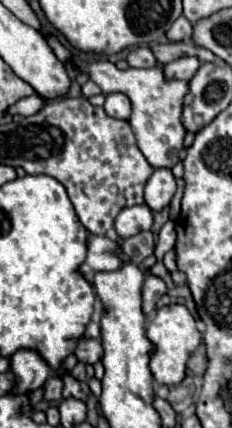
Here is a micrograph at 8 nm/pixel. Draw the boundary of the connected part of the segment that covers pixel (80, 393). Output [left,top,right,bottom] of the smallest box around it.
[63,375,91,401]

